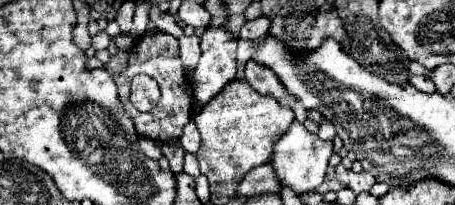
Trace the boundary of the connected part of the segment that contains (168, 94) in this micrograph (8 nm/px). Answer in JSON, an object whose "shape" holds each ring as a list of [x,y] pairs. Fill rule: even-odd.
{"shape":[[[159,33],[159,35],[143,35],[137,45],[129,51],[129,63],[127,69],[123,73],[115,73],[113,81],[119,89],[119,99],[123,103],[123,107],[127,109],[127,113],[133,117],[135,121],[135,129],[141,137],[149,137],[157,143],[165,143],[171,139],[179,139],[183,133],[183,127],[191,121],[191,101],[193,101],[193,91],[191,85],[185,79],[183,67],[181,67],[181,57],[179,57],[179,43],[175,37],[167,35],[167,33]],[[145,73],[149,77],[153,77],[161,89],[161,99],[157,103],[155,109],[151,109],[149,113],[141,113],[137,111],[131,101],[129,101],[129,83],[135,75]]]}

